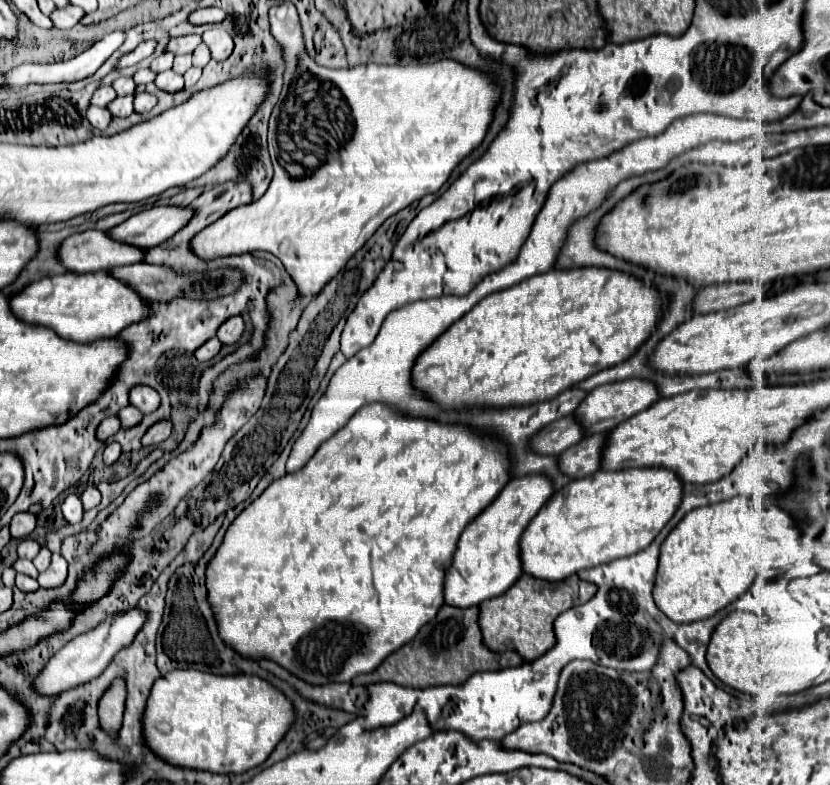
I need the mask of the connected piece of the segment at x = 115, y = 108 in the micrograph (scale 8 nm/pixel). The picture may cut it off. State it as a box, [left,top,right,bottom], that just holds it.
[107,95,133,117]

